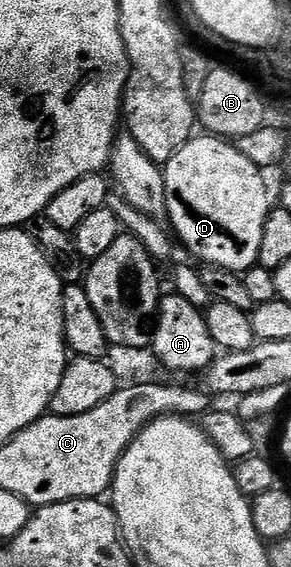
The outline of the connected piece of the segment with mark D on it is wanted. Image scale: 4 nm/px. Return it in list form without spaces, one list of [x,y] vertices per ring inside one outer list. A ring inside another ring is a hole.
[[[193,136],[169,162],[163,163],[166,188],[166,212],[175,237],[197,258],[197,263],[217,270],[229,270],[238,275],[258,263],[258,247],[262,245],[262,228],[270,209],[268,186],[261,167],[242,156],[239,145],[215,136]]]

